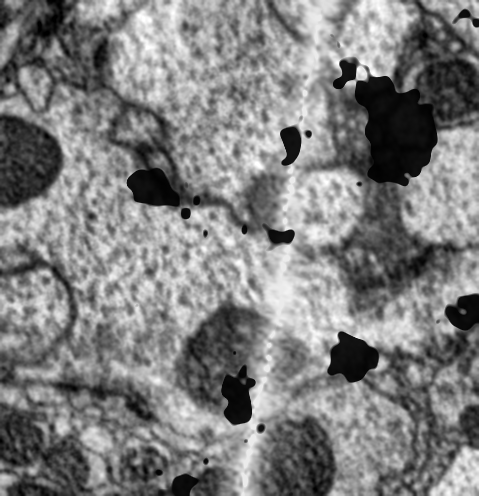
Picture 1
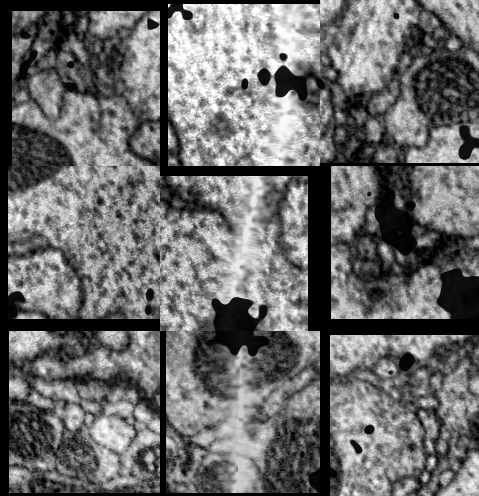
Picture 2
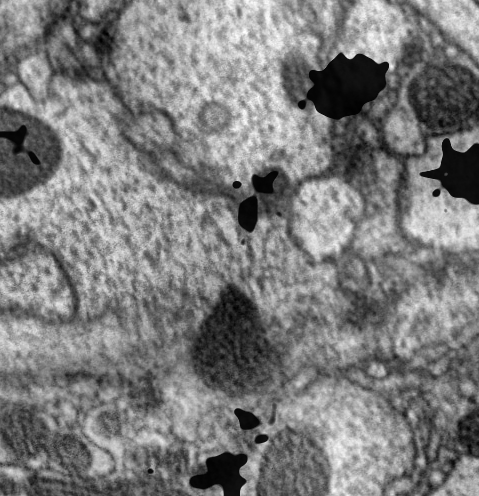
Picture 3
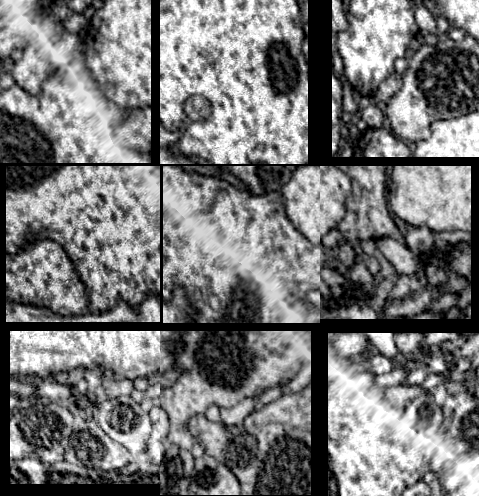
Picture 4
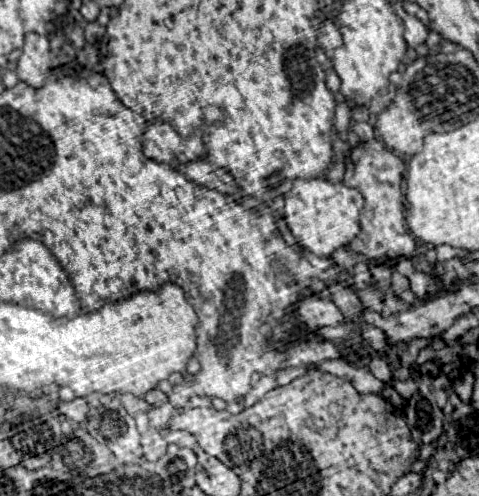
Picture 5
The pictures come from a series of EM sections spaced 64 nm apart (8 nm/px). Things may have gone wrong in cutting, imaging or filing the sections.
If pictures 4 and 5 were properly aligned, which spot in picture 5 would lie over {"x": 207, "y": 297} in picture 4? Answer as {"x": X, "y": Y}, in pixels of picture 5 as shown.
{"x": 199, "y": 300}

